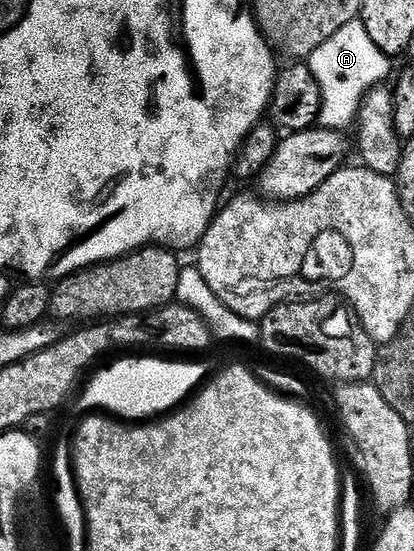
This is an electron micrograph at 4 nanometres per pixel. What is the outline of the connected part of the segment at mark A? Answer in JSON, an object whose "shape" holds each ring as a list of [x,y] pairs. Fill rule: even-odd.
{"shape":[[[357,20],[346,24],[346,28],[338,28],[338,32],[334,32],[334,36],[330,36],[330,40],[315,50],[306,62],[318,80],[324,100],[320,106],[319,125],[325,130],[347,131],[347,126],[359,119],[360,107],[375,91],[372,89],[379,82],[393,77],[392,62],[389,54],[378,48],[363,21]]]}

